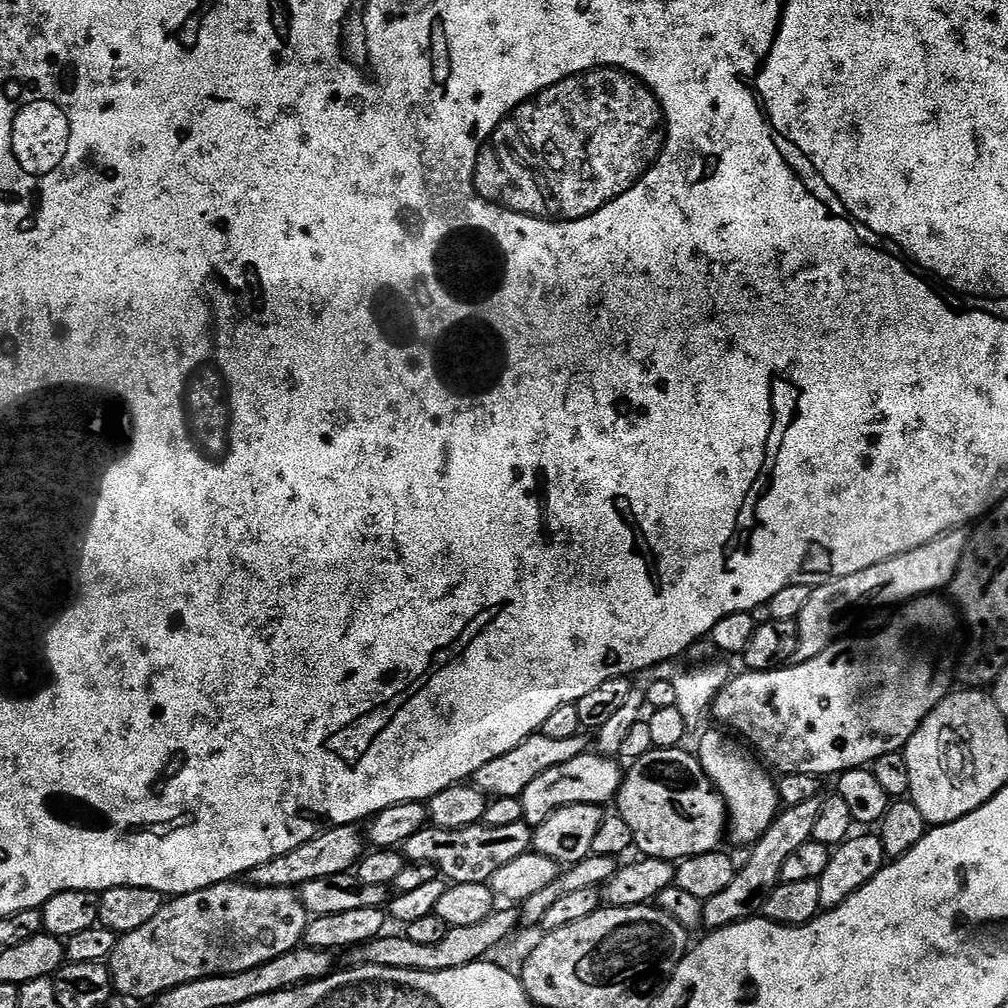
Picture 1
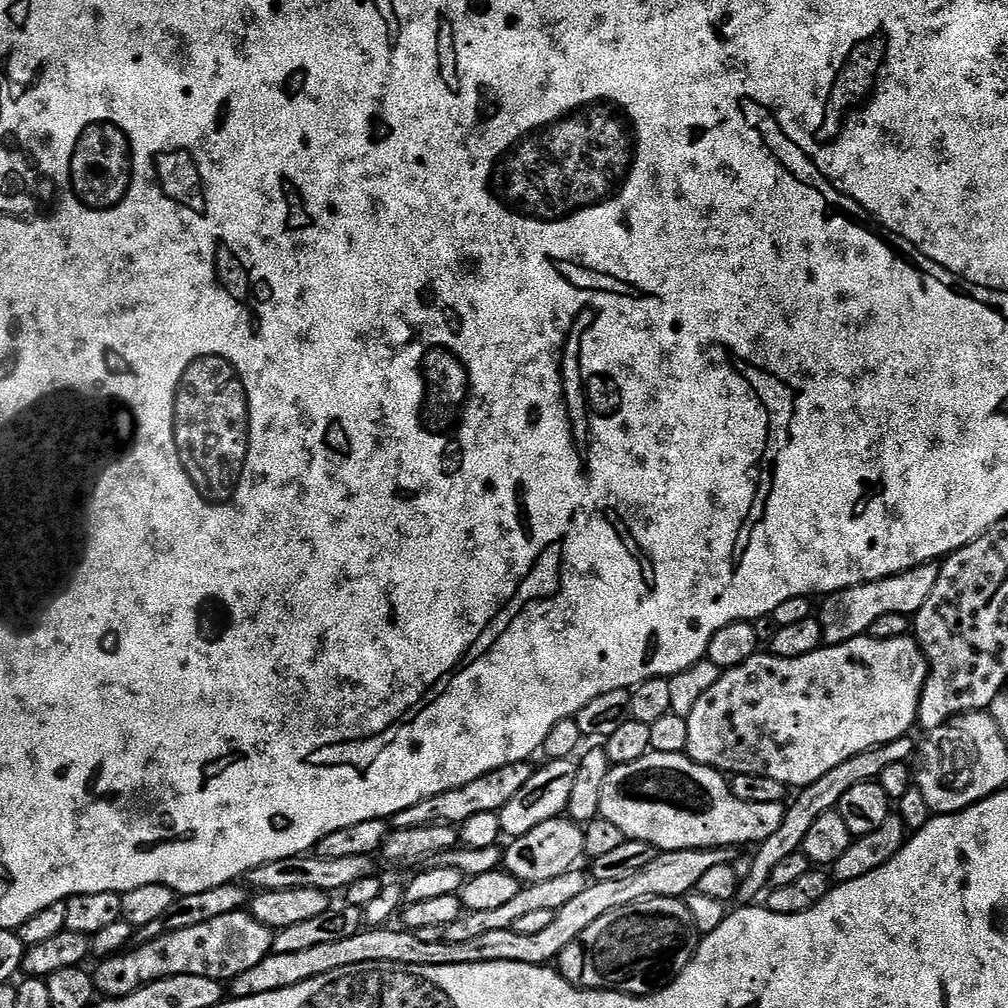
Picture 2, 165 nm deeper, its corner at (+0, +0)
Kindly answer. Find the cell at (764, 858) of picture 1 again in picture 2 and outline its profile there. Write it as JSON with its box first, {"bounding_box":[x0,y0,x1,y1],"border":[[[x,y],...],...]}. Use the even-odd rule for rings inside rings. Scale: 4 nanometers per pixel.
{"bounding_box":[739,735,918,902],"border":[[[911,735],[903,736],[889,744],[866,750],[862,754],[854,754],[854,758],[846,758],[846,762],[842,762],[842,766],[834,766],[834,770],[830,770],[830,774],[822,774],[822,778],[818,778],[818,782],[809,784],[807,788],[803,789],[797,795],[800,797],[796,801],[793,799],[787,805],[782,818],[782,826],[778,826],[776,833],[771,838],[766,838],[766,842],[762,842],[755,849],[750,874],[740,882],[739,899],[744,902],[755,901],[752,899],[760,891],[763,893],[769,887],[770,874],[774,874],[774,870],[787,856],[803,849],[804,839],[811,824],[818,818],[822,818],[822,814],[839,809],[840,799],[842,794],[846,794],[846,790],[859,784],[871,784],[879,781],[882,770],[886,770],[890,766],[908,764],[917,755],[918,749],[917,741],[912,741],[912,739]]]}

